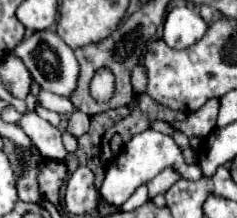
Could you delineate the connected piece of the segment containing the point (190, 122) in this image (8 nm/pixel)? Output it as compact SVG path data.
M208 99L204 107L200 107L194 113L188 113L184 121L174 121L172 127L182 131L184 135L196 135L196 137L206 137L214 127L216 127L216 115L218 115L220 101L218 99Z

